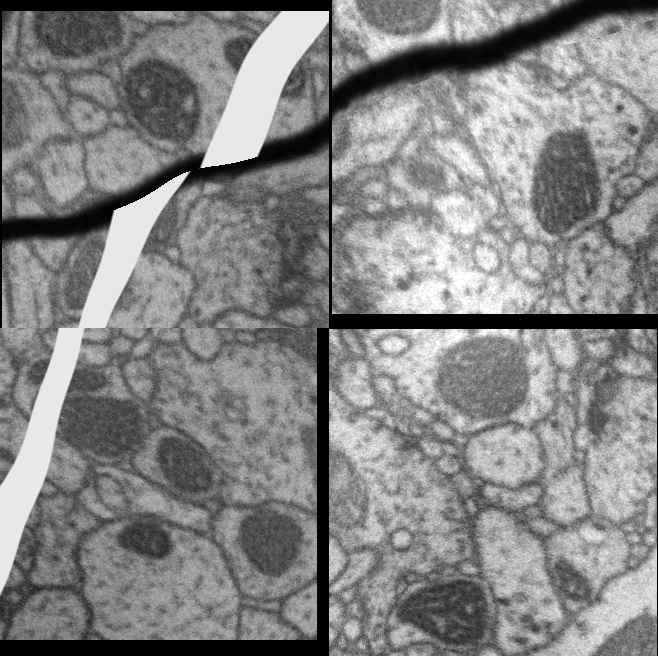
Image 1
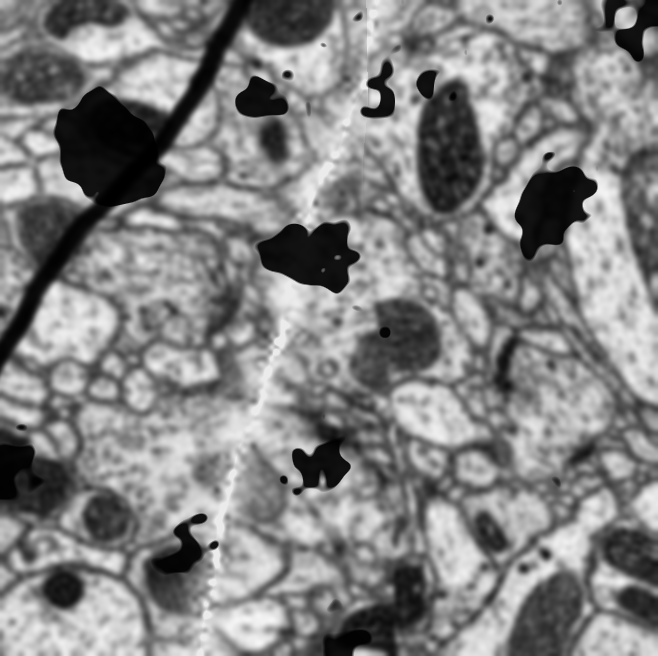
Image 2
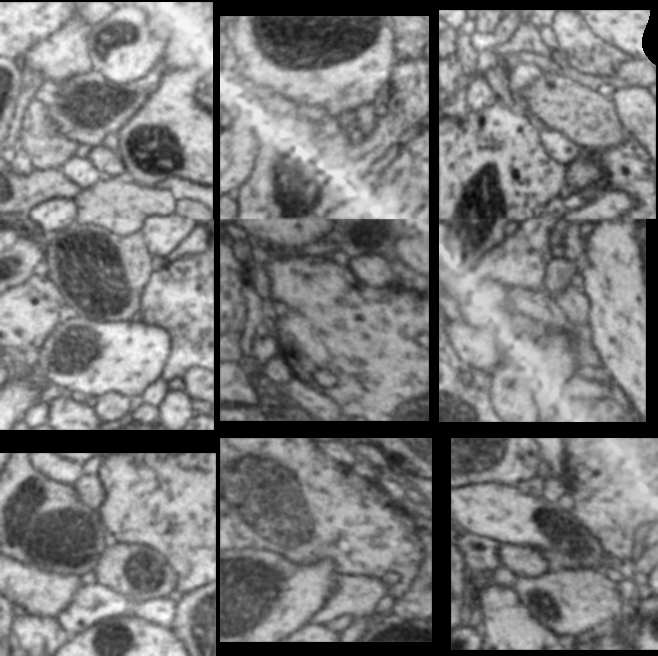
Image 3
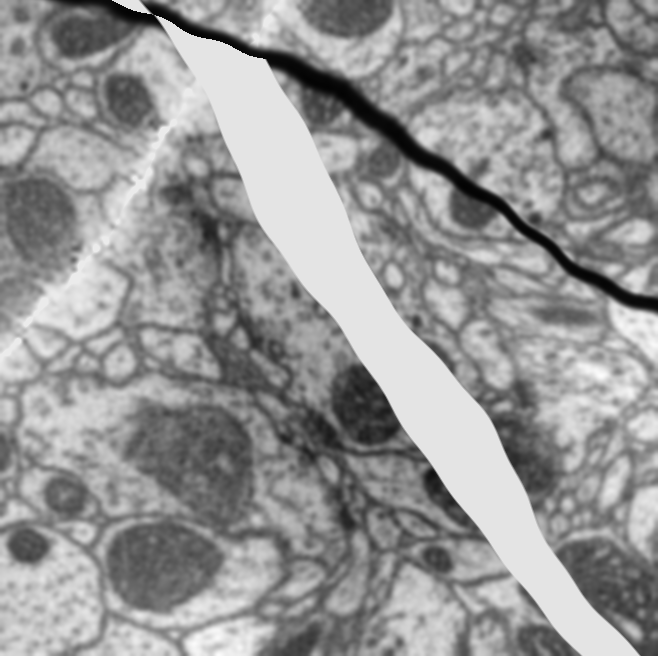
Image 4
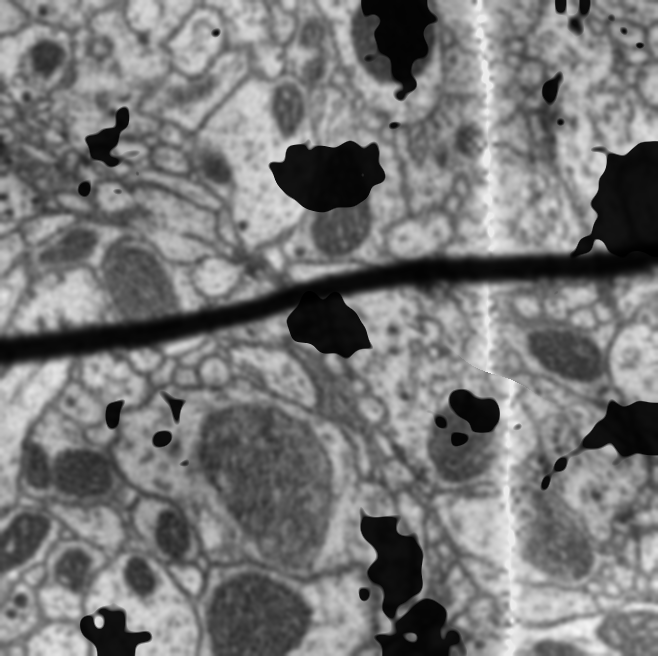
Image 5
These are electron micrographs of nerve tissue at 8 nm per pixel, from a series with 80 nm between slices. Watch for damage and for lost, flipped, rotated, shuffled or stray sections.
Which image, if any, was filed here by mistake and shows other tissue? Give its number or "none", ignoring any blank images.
none

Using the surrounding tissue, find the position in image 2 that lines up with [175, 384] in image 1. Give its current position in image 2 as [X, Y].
[108, 440]

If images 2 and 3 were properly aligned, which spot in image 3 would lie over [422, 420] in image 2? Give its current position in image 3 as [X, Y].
[480, 515]

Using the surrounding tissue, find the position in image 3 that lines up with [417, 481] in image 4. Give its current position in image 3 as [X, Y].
[520, 517]

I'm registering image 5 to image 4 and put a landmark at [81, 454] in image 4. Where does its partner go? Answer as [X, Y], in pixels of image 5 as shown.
[186, 474]

